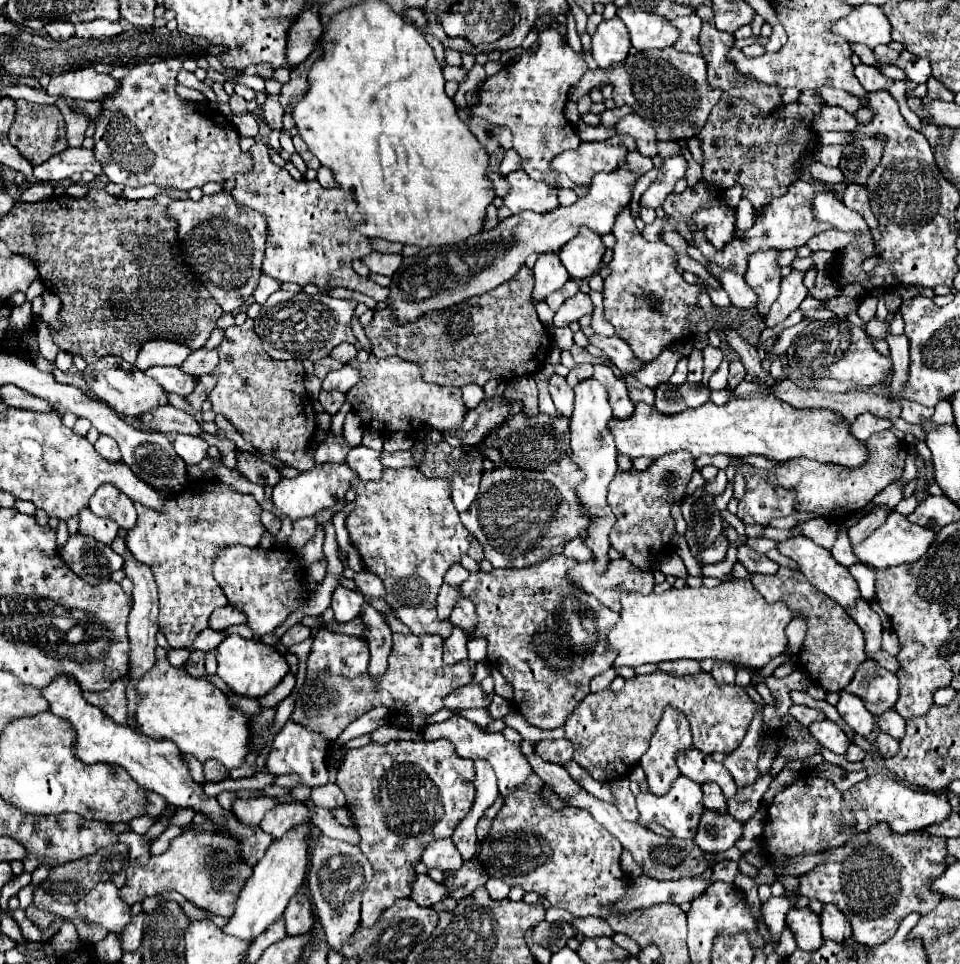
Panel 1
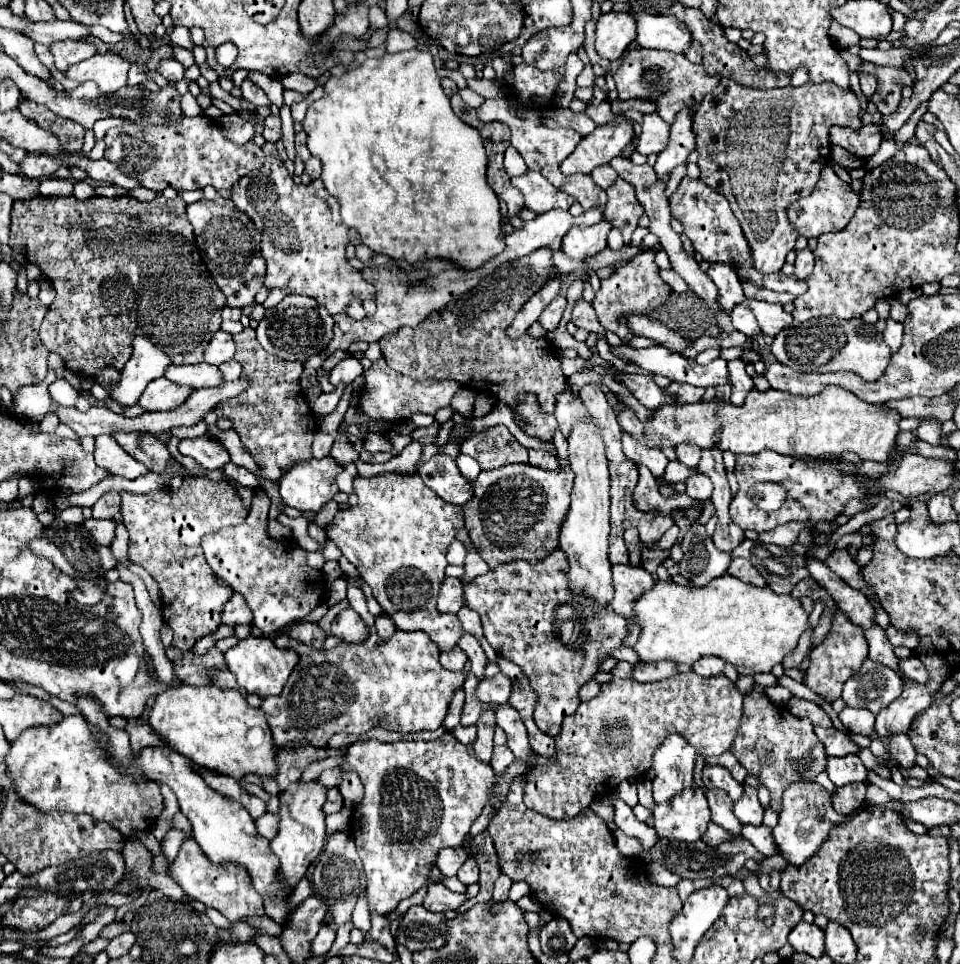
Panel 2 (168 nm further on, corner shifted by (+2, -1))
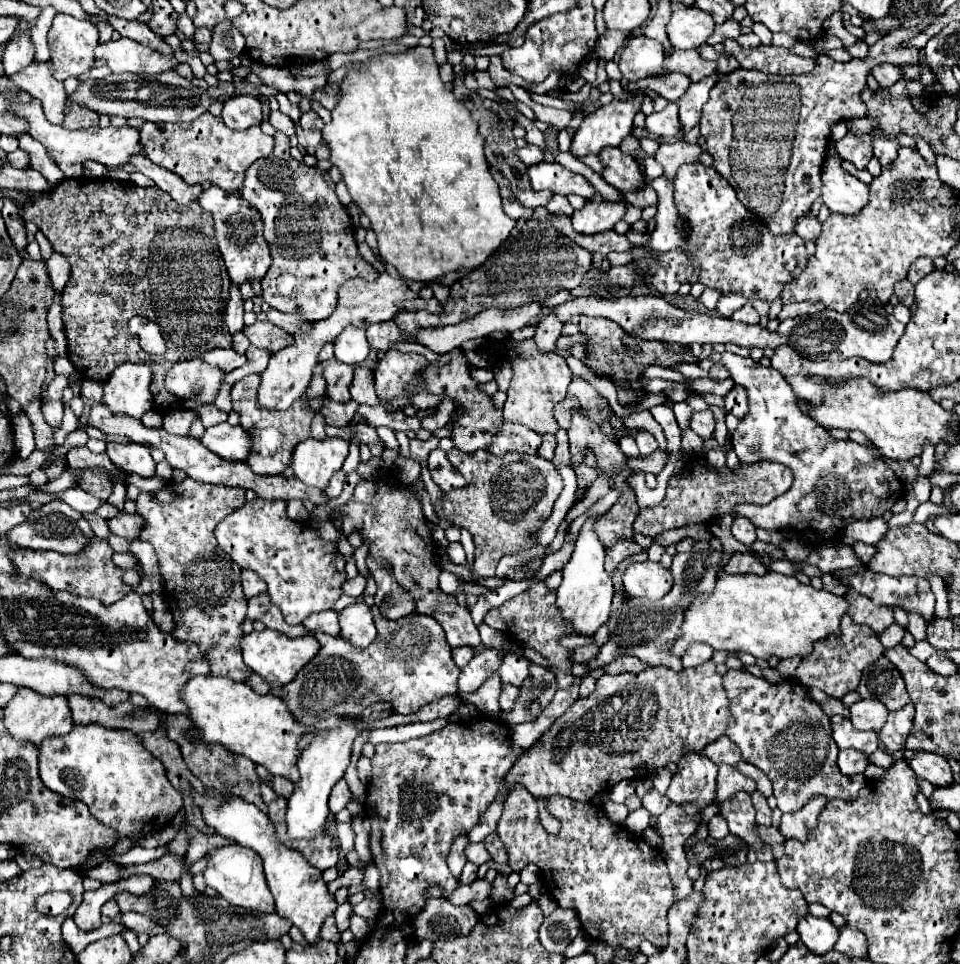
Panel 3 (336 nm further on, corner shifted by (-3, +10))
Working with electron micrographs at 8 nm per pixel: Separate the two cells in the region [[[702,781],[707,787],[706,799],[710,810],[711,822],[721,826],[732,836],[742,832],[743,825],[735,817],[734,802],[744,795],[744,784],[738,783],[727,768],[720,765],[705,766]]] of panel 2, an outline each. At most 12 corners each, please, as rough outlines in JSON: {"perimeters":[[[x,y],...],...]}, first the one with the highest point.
{"perimeters":[[[705,766],[702,781],[707,790],[722,789],[733,802],[743,797],[727,768]],[[722,789],[707,790],[711,822],[732,836],[743,825],[735,817],[734,802]]]}

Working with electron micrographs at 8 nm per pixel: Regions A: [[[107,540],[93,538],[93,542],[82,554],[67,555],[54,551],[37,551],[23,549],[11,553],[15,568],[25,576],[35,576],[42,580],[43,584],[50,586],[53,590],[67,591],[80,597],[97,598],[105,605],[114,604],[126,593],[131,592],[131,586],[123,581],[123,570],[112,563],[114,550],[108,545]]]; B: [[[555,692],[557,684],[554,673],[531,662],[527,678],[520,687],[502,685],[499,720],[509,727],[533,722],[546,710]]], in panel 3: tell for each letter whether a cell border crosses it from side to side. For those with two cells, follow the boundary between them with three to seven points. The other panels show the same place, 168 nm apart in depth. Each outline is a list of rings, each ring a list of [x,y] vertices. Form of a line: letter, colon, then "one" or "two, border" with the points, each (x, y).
A: one
B: two, border (519, 687), (519, 694), (513, 710), (510, 713), (501, 713)

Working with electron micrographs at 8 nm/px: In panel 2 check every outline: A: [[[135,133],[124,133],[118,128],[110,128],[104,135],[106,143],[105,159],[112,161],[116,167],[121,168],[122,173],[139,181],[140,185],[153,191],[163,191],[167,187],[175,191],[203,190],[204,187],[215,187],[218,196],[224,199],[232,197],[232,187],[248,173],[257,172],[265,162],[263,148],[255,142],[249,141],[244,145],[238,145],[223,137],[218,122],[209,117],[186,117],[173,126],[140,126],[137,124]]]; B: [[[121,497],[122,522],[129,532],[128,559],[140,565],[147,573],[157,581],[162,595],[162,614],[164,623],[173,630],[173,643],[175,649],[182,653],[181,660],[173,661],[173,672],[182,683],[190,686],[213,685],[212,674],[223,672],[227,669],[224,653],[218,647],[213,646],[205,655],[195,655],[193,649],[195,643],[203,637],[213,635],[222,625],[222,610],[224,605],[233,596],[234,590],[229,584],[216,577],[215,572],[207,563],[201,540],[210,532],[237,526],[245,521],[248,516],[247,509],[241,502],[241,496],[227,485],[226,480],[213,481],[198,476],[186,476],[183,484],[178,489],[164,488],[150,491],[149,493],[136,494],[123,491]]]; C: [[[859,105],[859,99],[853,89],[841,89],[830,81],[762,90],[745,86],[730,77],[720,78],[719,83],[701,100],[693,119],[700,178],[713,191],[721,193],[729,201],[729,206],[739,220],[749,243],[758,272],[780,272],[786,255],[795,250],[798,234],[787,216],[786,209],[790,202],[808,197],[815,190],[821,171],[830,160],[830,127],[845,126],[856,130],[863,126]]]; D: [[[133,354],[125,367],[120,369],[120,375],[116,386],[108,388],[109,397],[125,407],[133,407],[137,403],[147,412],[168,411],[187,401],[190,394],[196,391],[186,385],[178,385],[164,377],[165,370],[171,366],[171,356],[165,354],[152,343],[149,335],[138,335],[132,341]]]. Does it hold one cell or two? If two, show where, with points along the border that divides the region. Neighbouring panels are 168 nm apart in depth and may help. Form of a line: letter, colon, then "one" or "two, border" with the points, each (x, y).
A: one
B: one
C: one
D: two, border (163, 376), (155, 378), (144, 389), (138, 398), (138, 402)

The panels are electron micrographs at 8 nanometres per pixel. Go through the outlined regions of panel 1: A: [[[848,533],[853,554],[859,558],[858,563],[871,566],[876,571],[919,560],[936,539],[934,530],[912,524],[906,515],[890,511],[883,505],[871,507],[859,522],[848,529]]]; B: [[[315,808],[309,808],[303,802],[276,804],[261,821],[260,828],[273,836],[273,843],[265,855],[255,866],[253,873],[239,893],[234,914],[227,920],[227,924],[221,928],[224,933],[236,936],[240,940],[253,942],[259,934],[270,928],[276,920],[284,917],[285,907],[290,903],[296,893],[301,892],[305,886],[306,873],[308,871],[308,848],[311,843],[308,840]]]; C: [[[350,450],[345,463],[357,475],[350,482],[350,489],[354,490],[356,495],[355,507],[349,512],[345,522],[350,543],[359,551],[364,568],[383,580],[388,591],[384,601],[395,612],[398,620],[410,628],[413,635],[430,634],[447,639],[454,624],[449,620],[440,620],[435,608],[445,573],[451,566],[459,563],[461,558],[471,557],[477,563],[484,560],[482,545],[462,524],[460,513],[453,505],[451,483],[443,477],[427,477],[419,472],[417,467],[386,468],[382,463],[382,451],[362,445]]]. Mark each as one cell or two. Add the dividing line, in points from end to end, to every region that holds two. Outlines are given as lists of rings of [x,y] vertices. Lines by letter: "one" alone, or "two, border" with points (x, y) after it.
A: two, border (892, 511), (881, 526), (851, 545)
B: two, border (311, 823), (303, 823), (292, 827), (283, 835), (274, 839)
C: two, border (386, 468), (382, 475), (375, 480), (364, 480), (357, 475)

